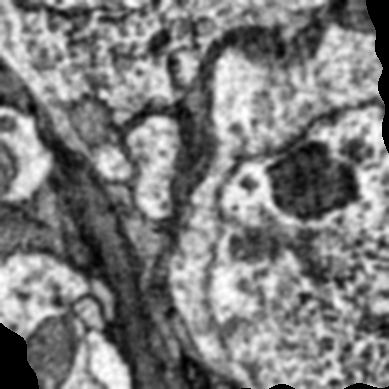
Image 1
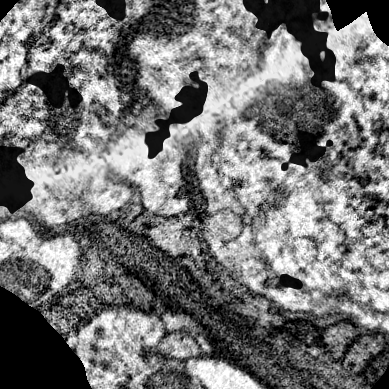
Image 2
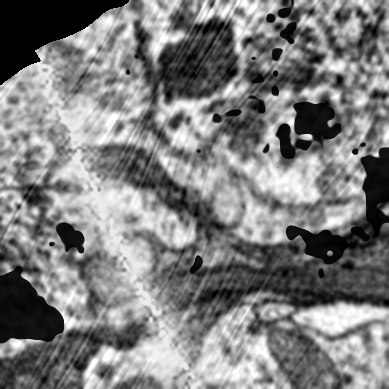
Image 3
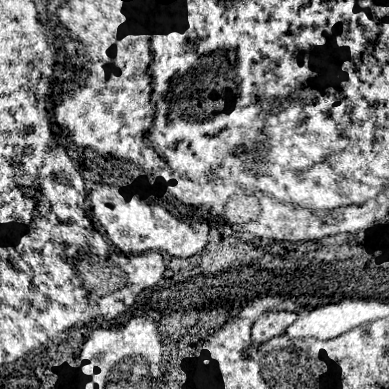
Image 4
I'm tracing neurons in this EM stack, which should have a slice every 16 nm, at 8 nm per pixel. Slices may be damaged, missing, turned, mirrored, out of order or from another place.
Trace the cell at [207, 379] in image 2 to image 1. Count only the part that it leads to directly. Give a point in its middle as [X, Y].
[106, 365]

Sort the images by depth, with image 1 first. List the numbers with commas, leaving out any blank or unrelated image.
1, 3, 4, 2

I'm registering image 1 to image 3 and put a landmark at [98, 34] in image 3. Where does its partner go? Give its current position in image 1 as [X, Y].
[332, 67]

